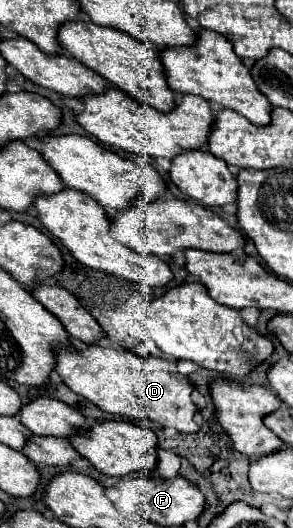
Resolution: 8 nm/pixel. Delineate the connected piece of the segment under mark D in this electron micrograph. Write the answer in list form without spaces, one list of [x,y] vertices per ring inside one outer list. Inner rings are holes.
[[[91,344],[85,350],[77,350],[75,346],[59,348],[57,372],[75,394],[87,398],[107,414],[151,420],[163,428],[175,428],[181,434],[199,432],[199,424],[193,420],[197,412],[197,406],[191,400],[193,384],[187,376],[177,372],[177,364],[171,360],[141,358],[135,352]]]

